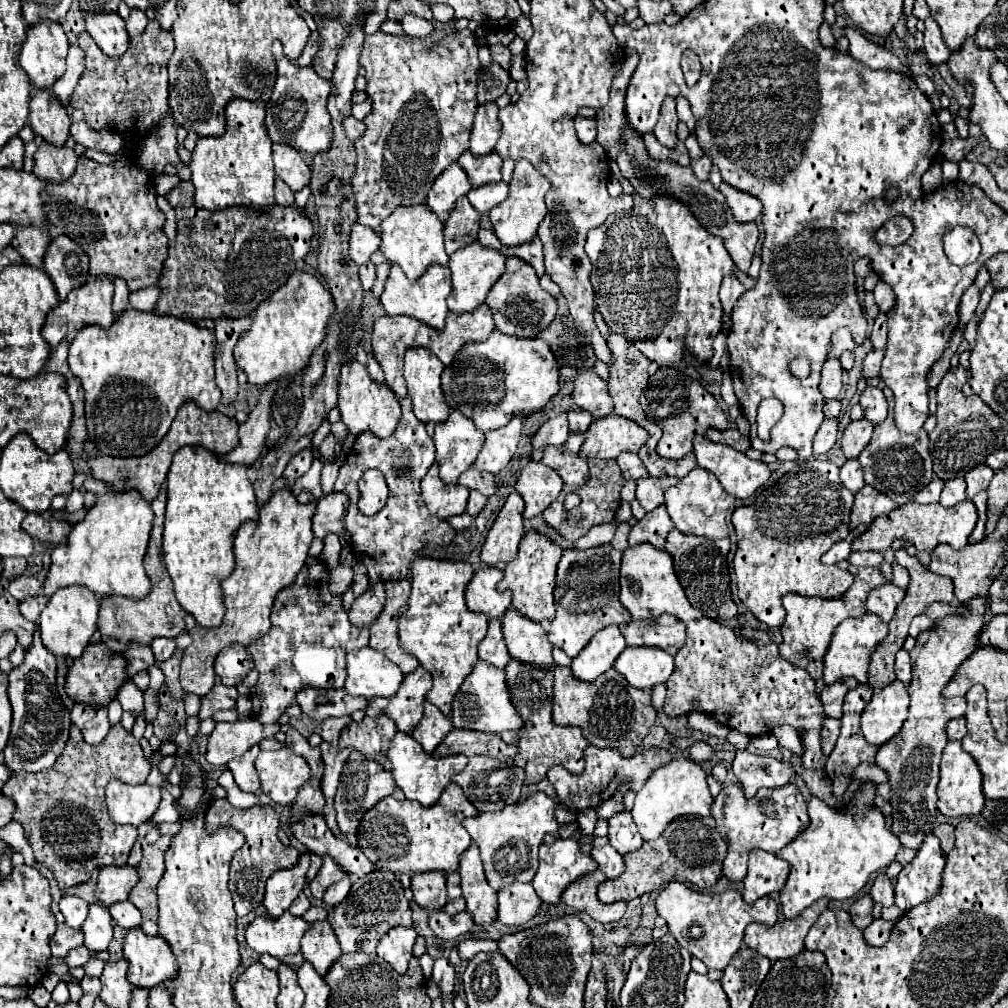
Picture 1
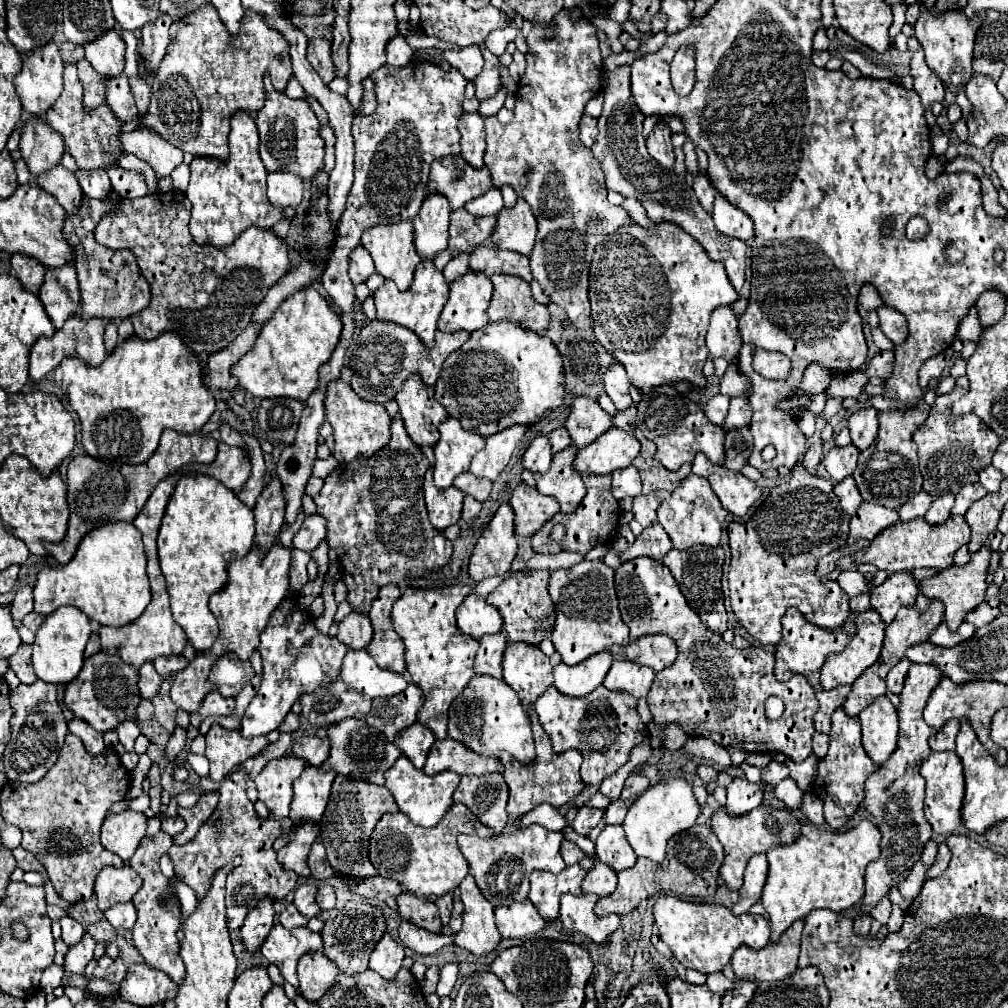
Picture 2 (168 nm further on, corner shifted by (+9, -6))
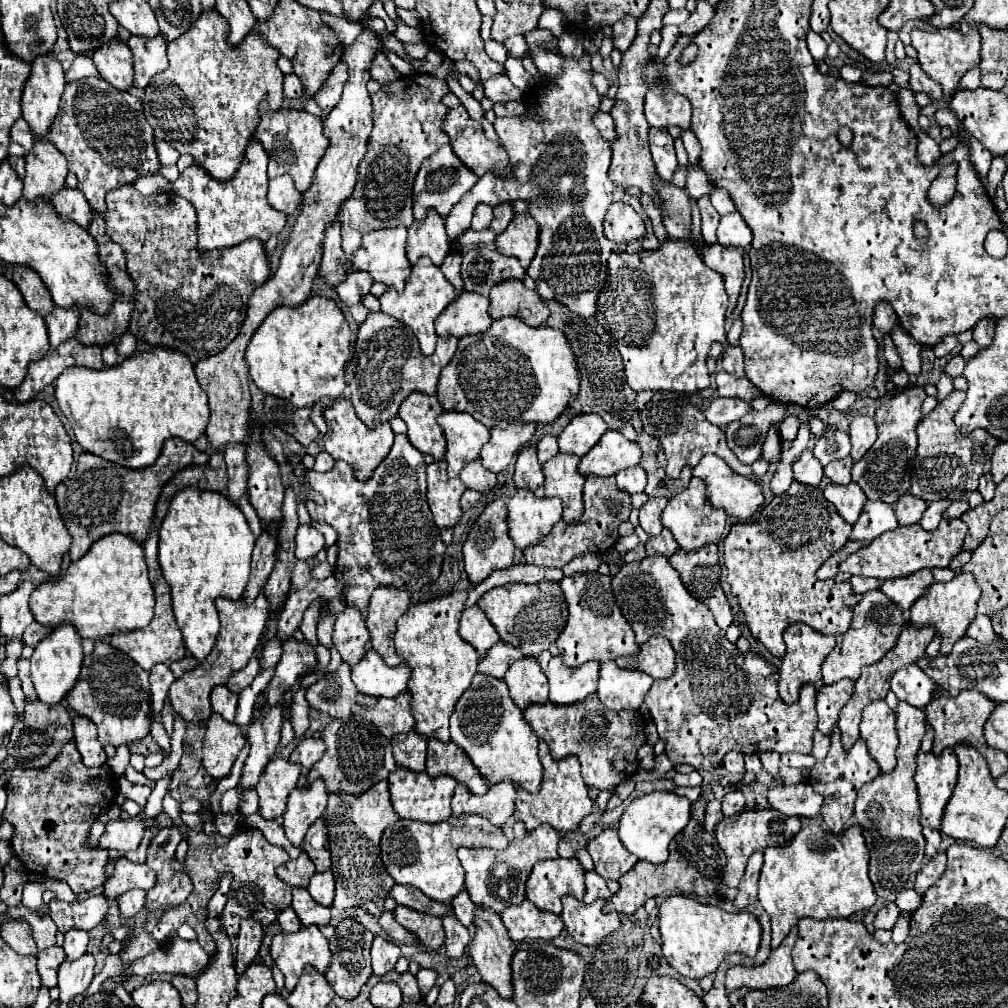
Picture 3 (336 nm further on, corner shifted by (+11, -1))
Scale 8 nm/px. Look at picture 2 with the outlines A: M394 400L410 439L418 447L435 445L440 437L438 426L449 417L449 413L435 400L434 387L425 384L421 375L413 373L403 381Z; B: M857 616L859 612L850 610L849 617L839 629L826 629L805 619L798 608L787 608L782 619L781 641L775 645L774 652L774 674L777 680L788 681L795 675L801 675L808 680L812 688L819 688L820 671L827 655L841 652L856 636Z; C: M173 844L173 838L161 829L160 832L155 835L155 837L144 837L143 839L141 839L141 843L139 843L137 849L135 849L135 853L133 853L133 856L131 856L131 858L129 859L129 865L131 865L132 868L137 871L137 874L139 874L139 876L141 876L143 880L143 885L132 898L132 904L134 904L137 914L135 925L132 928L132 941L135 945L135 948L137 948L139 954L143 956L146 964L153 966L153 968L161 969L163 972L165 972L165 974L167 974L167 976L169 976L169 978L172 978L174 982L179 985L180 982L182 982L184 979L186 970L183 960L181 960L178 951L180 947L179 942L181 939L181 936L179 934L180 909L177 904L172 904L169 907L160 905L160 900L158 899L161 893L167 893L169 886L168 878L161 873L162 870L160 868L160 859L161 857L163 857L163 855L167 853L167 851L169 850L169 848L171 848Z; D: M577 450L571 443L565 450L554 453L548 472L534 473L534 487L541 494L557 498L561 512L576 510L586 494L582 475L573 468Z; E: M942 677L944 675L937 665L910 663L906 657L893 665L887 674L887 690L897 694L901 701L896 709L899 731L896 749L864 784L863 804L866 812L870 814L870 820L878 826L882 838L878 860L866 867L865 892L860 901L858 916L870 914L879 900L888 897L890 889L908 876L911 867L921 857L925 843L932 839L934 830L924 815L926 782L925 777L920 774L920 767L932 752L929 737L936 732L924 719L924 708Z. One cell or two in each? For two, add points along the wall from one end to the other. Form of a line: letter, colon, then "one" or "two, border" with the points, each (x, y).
A: one
B: one
C: one
D: one
E: two, border (910, 663), (904, 679), (899, 694)

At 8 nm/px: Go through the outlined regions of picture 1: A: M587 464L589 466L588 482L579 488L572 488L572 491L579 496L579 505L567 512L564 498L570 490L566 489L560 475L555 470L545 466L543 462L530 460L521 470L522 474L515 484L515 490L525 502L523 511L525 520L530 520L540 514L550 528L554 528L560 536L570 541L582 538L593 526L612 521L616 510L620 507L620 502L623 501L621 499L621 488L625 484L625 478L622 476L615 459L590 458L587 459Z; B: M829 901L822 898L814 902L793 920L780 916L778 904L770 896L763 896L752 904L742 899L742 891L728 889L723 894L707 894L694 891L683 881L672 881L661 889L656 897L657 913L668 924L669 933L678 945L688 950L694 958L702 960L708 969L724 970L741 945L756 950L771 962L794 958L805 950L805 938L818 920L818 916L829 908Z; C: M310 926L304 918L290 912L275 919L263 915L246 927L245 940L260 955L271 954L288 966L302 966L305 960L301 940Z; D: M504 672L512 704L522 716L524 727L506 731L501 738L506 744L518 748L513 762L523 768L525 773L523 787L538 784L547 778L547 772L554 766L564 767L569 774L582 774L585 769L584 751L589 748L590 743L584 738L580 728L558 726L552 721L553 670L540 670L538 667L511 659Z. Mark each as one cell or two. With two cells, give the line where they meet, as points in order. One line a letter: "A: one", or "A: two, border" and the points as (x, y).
A: two, border (566, 489), (553, 502), (540, 514)
B: two, border (780, 916), (772, 926), (756, 922), (750, 923), (743, 930), (743, 944)
C: one
D: one

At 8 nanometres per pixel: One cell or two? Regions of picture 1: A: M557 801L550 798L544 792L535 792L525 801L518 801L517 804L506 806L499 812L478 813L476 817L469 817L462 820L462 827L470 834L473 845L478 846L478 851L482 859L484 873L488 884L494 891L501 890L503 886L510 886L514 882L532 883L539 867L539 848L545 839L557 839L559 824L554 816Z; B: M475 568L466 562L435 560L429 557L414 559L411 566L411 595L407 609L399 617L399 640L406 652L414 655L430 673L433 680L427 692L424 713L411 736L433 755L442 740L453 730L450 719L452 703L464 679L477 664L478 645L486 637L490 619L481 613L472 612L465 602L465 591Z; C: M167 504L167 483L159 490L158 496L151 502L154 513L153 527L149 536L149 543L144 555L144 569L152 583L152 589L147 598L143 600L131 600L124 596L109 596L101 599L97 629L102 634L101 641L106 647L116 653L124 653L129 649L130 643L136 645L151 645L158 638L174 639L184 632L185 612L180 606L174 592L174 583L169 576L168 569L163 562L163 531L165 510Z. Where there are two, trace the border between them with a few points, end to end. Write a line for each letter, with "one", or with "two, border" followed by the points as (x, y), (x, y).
A: one
B: two, border (425, 701), (429, 701), (449, 718)
C: one

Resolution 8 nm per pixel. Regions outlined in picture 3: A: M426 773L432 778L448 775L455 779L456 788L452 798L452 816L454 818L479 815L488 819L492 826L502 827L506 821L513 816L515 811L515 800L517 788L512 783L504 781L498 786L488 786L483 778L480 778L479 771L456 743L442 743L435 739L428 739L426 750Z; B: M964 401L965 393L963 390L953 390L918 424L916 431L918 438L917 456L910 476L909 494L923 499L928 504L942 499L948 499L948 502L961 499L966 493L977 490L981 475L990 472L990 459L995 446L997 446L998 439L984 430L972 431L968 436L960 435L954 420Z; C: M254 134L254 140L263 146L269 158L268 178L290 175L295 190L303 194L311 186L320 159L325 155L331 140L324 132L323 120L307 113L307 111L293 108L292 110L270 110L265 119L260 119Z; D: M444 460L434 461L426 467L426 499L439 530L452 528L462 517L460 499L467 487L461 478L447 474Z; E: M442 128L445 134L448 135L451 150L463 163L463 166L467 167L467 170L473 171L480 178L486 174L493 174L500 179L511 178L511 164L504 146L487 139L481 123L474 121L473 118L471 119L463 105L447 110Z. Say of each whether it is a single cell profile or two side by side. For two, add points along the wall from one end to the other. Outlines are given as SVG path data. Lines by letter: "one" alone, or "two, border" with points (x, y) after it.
A: two, border (456, 784), (462, 783), (473, 794), (483, 794), (489, 787)
B: one
C: one
D: one
E: one

